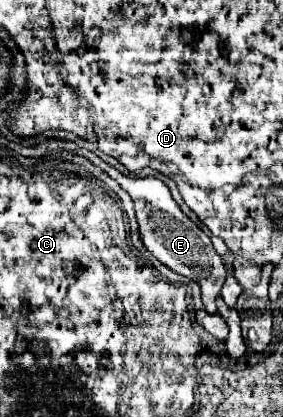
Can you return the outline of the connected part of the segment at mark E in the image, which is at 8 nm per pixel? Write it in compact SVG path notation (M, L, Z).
M117 175L117 183L129 193L135 203L135 215L139 223L139 235L143 245L151 255L155 255L161 263L165 263L171 271L189 277L199 283L203 293L205 311L215 313L215 297L219 297L219 289L227 277L225 265L221 257L215 253L211 239L195 225L175 203L169 187L157 177L135 177L135 175Z

